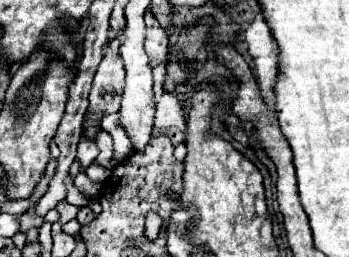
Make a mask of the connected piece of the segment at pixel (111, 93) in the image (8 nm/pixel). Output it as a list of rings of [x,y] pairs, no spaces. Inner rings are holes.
[[[115,39],[109,43],[107,53],[93,79],[87,117],[83,123],[85,139],[93,141],[99,131],[101,119],[109,113],[119,111],[123,85],[125,85],[125,69],[123,69],[123,61],[119,55],[119,41]]]

